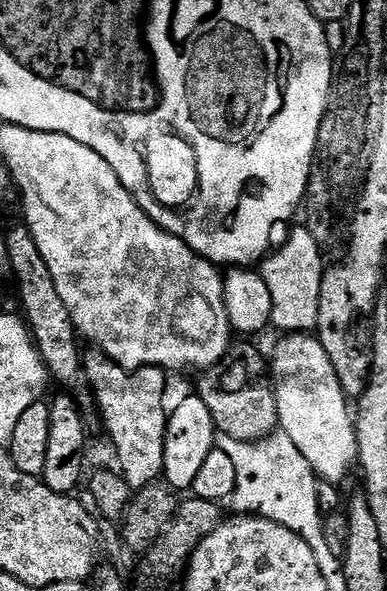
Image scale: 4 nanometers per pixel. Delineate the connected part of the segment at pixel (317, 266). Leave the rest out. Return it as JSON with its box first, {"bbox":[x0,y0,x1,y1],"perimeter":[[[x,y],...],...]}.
{"bbox":[262,225,326,333],"perimeter":[[[300,225],[288,235],[288,240],[284,244],[277,246],[263,260],[262,274],[266,281],[266,289],[270,289],[270,301],[272,302],[272,322],[273,328],[277,327],[280,333],[312,333],[316,330],[318,321],[318,301],[320,300],[320,290],[324,280],[326,262],[320,254],[322,248],[320,242],[308,232],[307,226]]]}

